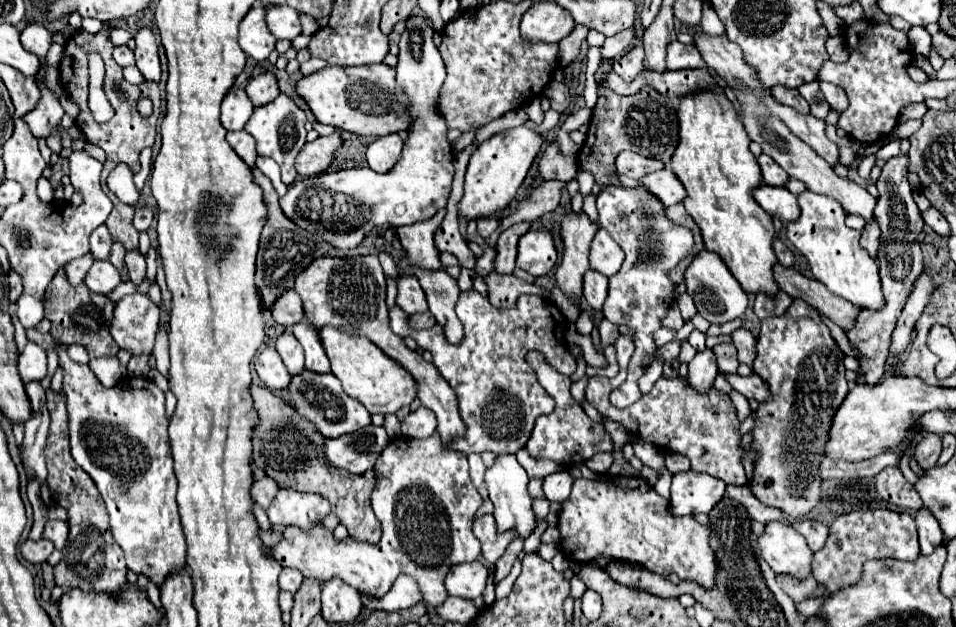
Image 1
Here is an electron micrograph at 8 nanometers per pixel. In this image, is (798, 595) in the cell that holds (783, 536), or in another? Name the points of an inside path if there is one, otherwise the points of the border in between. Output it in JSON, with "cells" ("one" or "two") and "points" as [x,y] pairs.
{"cells":"two","points":[[777,574],[792,575],[792,577],[797,577],[800,579],[809,577],[812,574]]}

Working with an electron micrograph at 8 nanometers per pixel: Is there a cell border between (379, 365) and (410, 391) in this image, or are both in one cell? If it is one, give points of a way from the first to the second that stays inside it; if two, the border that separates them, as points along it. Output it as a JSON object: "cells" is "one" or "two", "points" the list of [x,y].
{"cells":"one","points":[[397,378]]}

